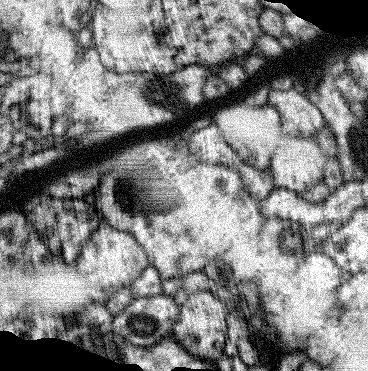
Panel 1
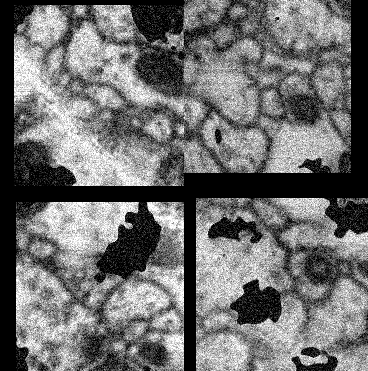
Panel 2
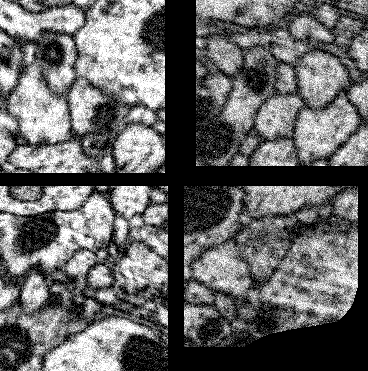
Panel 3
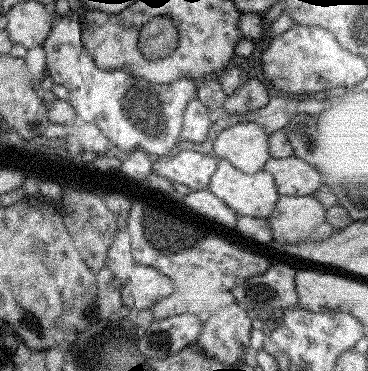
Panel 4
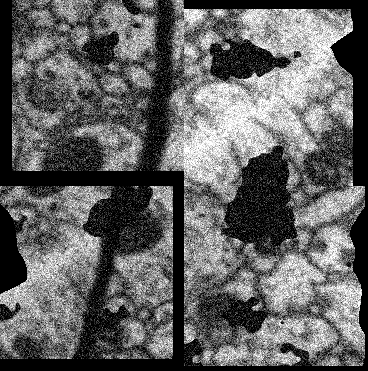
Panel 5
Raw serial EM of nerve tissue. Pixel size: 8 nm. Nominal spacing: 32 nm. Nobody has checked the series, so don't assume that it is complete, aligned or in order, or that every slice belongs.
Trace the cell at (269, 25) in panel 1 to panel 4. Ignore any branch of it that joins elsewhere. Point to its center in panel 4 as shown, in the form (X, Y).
(250, 27)

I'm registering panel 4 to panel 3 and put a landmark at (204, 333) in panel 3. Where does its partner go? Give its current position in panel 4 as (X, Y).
(167, 344)

